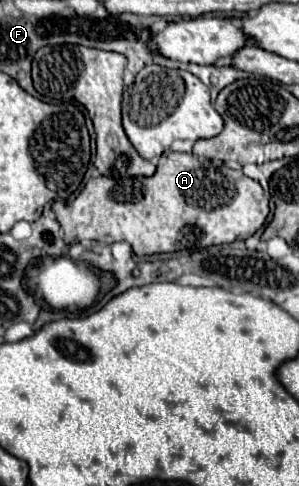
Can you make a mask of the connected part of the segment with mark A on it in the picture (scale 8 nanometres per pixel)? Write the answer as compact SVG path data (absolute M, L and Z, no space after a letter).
M167 150L161 158L159 158L159 164L157 164L157 172L149 178L145 176L139 176L139 178L125 178L125 180L113 180L113 178L105 178L105 176L97 176L97 178L91 178L85 188L81 190L81 194L71 200L71 202L55 202L53 204L53 212L65 232L65 242L67 244L73 244L73 242L83 242L83 240L99 240L103 244L113 244L113 242L129 242L133 252L137 256L151 256L151 254L161 254L161 252L177 252L177 250L199 250L199 248L207 248L207 246L213 246L213 244L229 244L229 242L235 242L235 240L247 240L249 236L253 236L267 220L269 216L269 204L263 196L263 188L257 180L251 180L247 178L241 170L231 170L231 168L215 168L213 164L203 164L197 156L193 154L185 154L185 152L171 152Z

